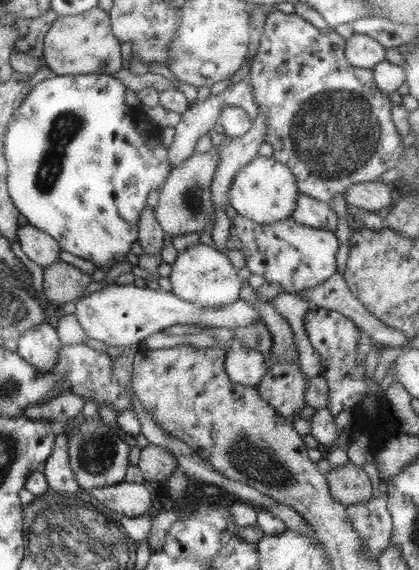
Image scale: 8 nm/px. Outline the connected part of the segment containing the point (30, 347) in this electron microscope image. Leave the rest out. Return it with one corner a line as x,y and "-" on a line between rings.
47,319
37,326
28,328
17,337
16,352
27,363
34,365
38,373
46,373
56,365
61,341
57,329
50,326

